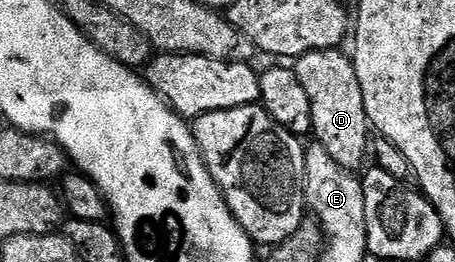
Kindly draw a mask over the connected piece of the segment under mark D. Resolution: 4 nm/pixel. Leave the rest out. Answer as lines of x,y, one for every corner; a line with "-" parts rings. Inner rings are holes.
330,48
307,52
294,61
293,71
305,86
305,94
309,94
309,102
313,106
314,139
328,151
329,157
339,167
358,170
369,160
369,121
365,114
365,98
361,98
361,82
357,82
355,61
343,50

